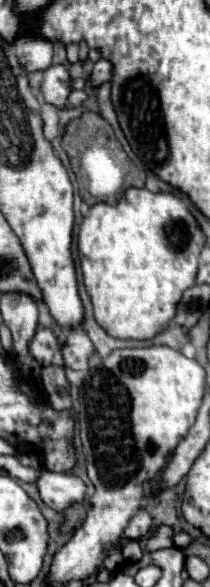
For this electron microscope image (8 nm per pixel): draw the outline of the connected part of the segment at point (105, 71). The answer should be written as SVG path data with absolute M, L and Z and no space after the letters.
M97 60L93 64L93 70L91 70L91 78L89 78L89 86L101 86L105 82L111 80L111 64L107 60Z

